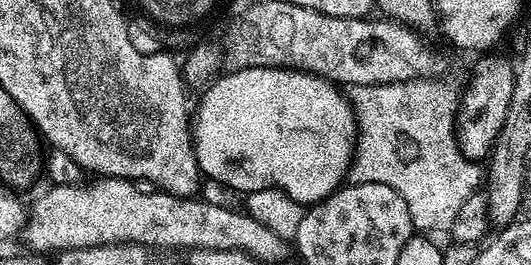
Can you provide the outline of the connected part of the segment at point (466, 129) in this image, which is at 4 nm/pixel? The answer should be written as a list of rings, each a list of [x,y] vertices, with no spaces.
[[[497,54],[482,55],[485,57],[474,66],[473,78],[465,93],[460,93],[457,109],[457,141],[466,158],[478,162],[490,159],[507,118],[507,106],[511,106],[511,96],[515,94],[514,61],[509,61],[505,56],[493,55]]]

